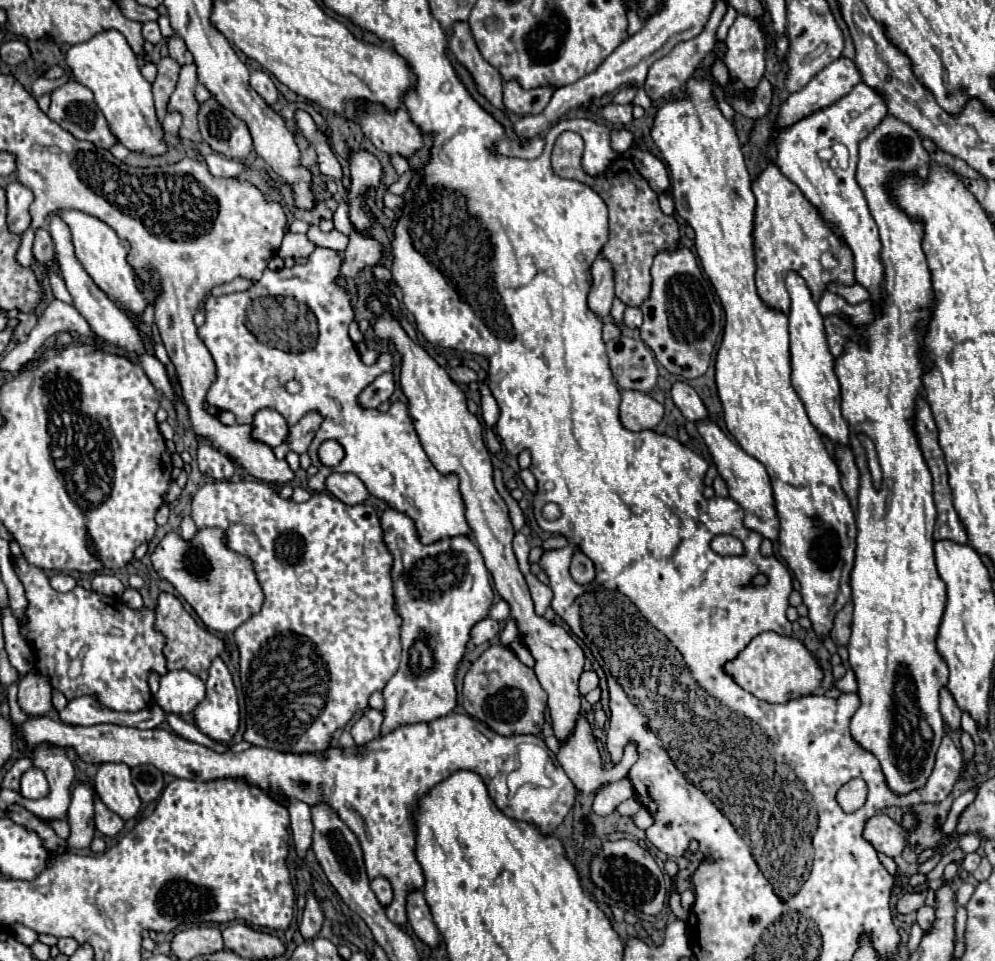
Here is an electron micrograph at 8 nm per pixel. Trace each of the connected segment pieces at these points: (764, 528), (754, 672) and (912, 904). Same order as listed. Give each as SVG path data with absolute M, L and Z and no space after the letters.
M714 421L710 423L696 423L698 431L702 433L714 463L718 467L718 473L724 477L724 481L728 483L730 489L730 497L744 509L744 527L752 529L756 533L760 533L764 539L770 539L772 543L778 541L778 533L780 533L780 521L776 517L776 507L774 507L774 495L772 495L772 485L770 485L770 477L764 469L764 465L760 461L756 461L754 457L750 457L748 453L744 453L740 449L740 445L736 445L734 441L730 441L718 425L714 425Z
M772 631L754 637L734 661L726 663L724 671L730 673L742 689L768 703L788 703L792 699L812 695L820 689L824 679L818 659L806 649L802 641L794 637L782 637Z
M906 893L906 895L902 895L900 899L898 899L898 903L896 903L896 911L898 913L902 913L902 915L908 915L908 913L912 913L912 911L916 911L920 905L924 905L924 895L926 893L920 893L920 895L916 895L916 893Z

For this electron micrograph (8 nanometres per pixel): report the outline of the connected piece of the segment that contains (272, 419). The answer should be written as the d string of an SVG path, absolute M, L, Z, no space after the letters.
M260 409L252 419L252 439L276 447L288 435L288 425L276 409Z

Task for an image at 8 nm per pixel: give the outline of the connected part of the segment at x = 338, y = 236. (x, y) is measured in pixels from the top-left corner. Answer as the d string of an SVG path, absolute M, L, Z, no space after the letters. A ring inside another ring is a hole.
M310 225L310 231L308 231L308 239L318 245L318 247L328 247L328 249L334 249L334 251L344 251L346 249L346 243L348 243L348 237L340 231L330 231L330 233L322 233L318 229L318 225Z

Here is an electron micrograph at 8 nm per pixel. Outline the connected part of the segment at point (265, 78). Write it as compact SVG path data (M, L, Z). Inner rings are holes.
M254 71L254 73L250 75L250 85L252 85L252 89L254 89L268 105L274 105L274 103L278 101L278 89L276 89L276 85L274 85L274 81L270 79L268 73L264 73L264 71Z

